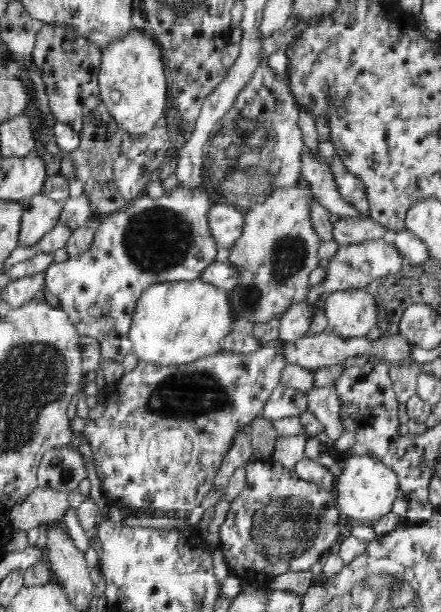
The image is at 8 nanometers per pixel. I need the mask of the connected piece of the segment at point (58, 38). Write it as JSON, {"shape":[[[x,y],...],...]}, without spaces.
{"shape":[[[43,23],[39,33],[36,34],[32,59],[47,87],[49,109],[51,109],[51,113],[57,122],[71,125],[77,117],[82,116],[85,101],[90,96],[100,95],[98,73],[101,63],[101,47],[89,38],[83,37],[73,27],[57,23]]]}

